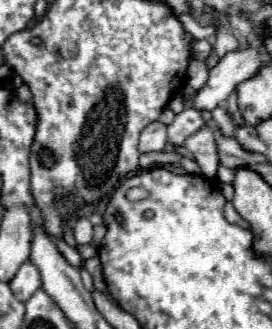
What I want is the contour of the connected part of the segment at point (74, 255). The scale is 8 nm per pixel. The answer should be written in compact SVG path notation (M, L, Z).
M55 239L55 243L57 243L59 251L63 253L63 257L65 257L73 267L81 267L81 265L83 265L83 259L81 259L81 255L77 253L77 249L69 247L65 241L59 241L59 239Z

